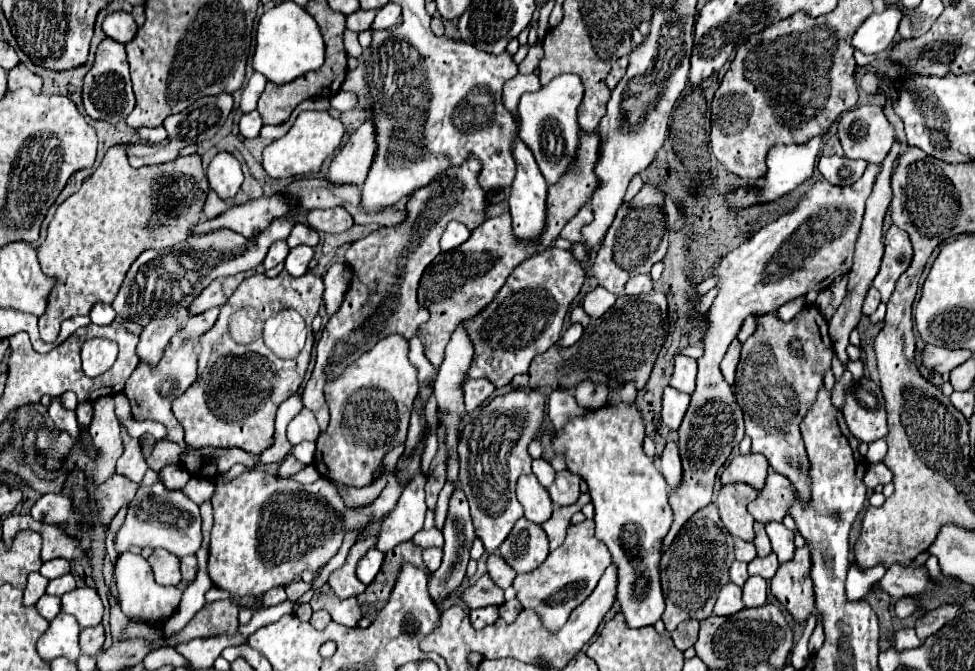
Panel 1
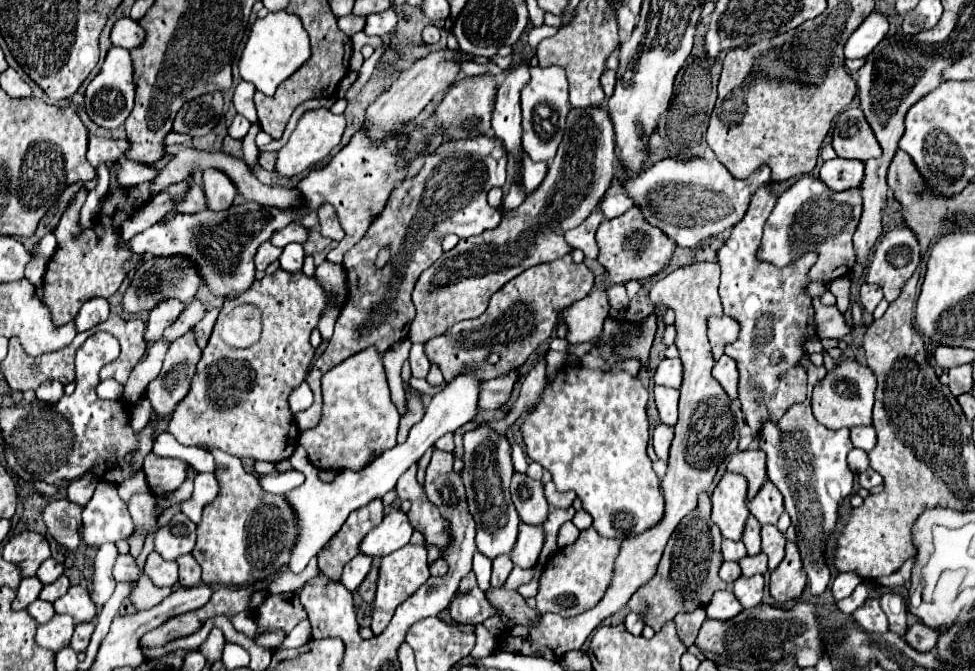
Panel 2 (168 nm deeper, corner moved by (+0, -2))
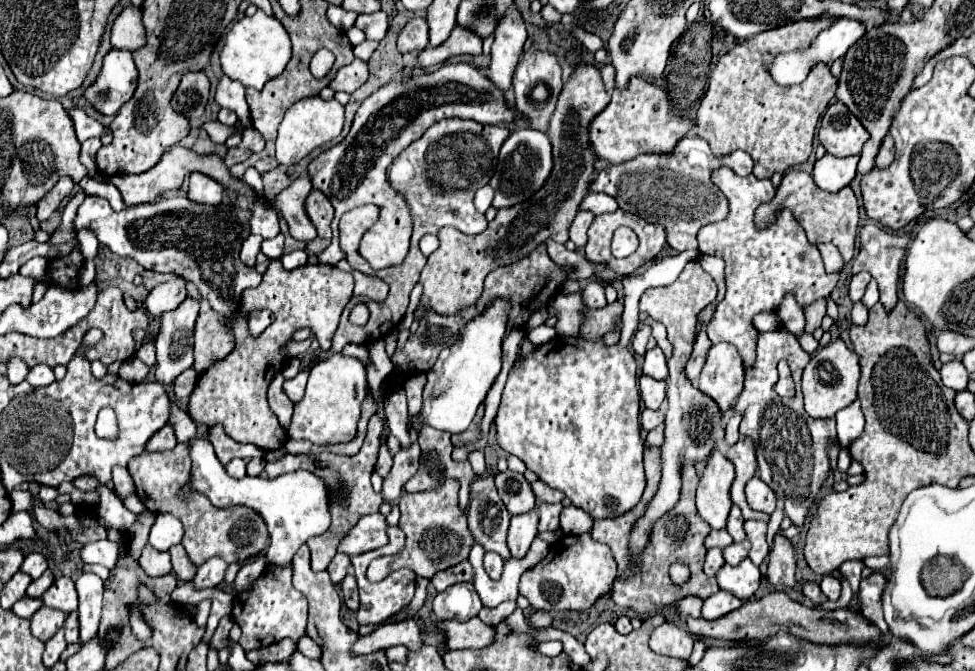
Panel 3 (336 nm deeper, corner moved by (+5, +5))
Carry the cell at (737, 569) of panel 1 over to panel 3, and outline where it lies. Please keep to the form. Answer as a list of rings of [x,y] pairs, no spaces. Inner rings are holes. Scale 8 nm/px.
[[[711,548],[707,552],[707,558],[705,558],[705,574],[707,576],[715,576],[721,568],[723,568],[725,560],[723,560],[723,550],[721,548]]]

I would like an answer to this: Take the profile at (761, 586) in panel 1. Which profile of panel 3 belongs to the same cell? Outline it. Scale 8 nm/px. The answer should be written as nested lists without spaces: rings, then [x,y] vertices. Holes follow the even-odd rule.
[[[747,558],[743,560],[739,566],[729,566],[725,564],[719,572],[717,572],[717,582],[721,590],[727,590],[731,594],[735,594],[737,598],[741,598],[743,602],[749,600],[755,590],[759,588],[761,582],[761,572],[759,568]]]

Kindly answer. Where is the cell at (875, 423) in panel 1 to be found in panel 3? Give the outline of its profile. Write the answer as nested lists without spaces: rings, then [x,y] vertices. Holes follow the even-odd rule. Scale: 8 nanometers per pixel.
[[[841,338],[833,340],[825,348],[811,354],[811,362],[803,372],[803,396],[805,410],[815,418],[833,418],[839,410],[847,408],[857,400],[857,386],[861,378],[859,356],[849,350]]]

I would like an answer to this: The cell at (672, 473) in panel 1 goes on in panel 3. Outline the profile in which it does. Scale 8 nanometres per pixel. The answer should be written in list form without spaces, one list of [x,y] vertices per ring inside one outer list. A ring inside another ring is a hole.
[[[645,408],[645,410],[641,412],[641,426],[643,426],[643,430],[647,430],[647,432],[655,430],[659,424],[663,424],[663,420],[665,420],[665,416],[663,416],[661,410],[649,410],[649,408]]]

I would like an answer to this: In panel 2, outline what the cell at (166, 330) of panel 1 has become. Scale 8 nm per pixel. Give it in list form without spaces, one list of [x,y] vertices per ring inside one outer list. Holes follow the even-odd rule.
[[[166,299],[164,303],[160,303],[160,307],[154,307],[150,311],[150,319],[148,319],[148,329],[146,329],[146,341],[158,341],[162,337],[162,331],[172,325],[180,311],[184,311],[184,303],[176,301],[176,299]]]

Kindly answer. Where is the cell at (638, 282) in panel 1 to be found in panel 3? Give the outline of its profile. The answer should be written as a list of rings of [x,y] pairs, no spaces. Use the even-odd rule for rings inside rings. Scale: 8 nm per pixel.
[[[589,282],[583,290],[583,300],[585,304],[589,304],[589,308],[603,308],[607,306],[607,300],[605,300],[605,288],[599,284],[599,282]]]

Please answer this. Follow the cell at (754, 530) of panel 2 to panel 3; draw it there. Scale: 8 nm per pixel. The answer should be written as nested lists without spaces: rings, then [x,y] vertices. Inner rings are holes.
[[[733,506],[731,514],[729,514],[729,520],[727,520],[727,532],[733,536],[735,542],[743,542],[747,538],[745,530],[743,530],[743,524],[745,524],[745,520],[741,516],[739,506]]]

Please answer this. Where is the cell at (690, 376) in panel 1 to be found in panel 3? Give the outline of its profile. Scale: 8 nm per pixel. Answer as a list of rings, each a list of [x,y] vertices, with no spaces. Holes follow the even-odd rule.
[[[661,348],[647,350],[645,364],[643,364],[643,374],[651,376],[651,378],[657,378],[657,380],[667,378],[667,358],[665,358]]]

